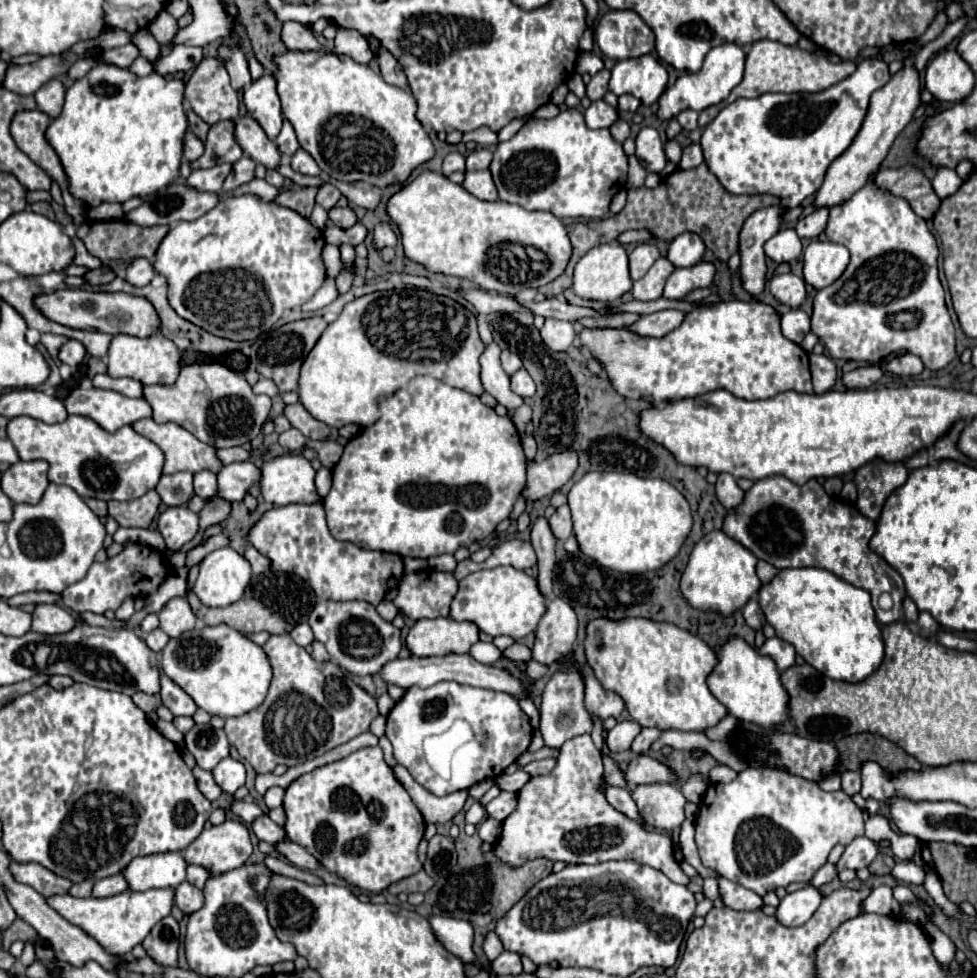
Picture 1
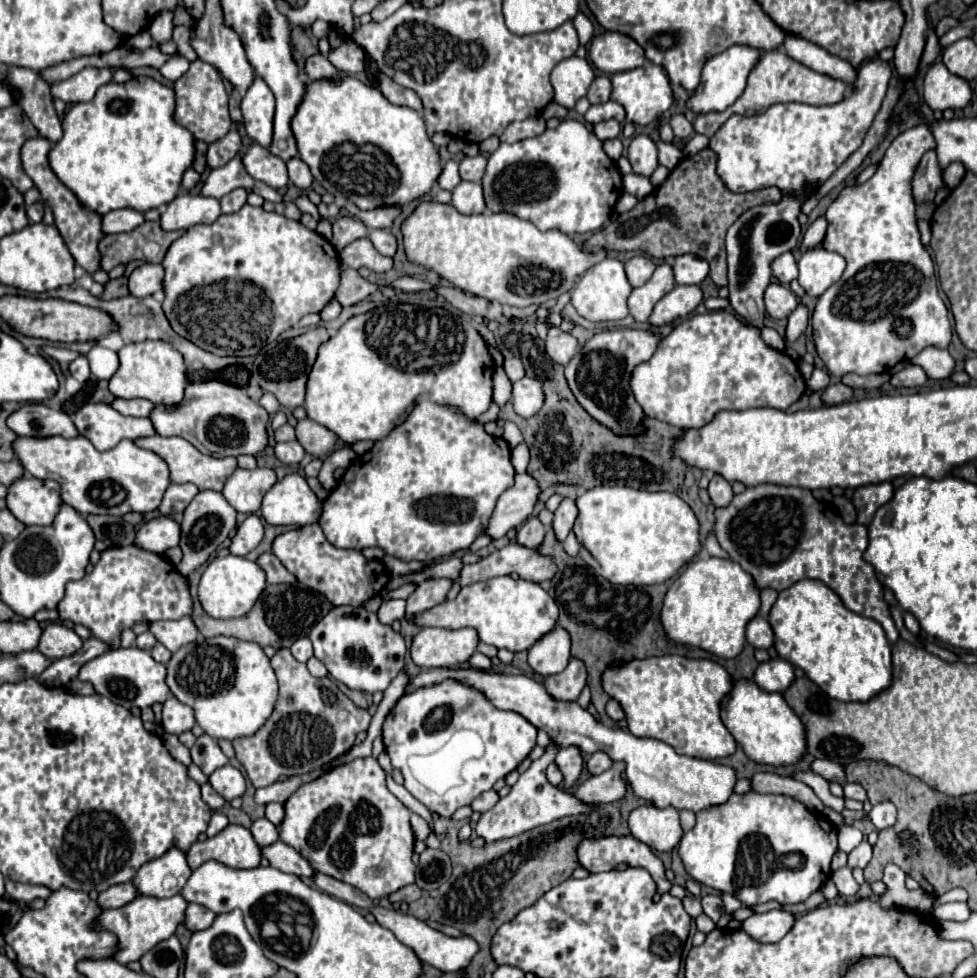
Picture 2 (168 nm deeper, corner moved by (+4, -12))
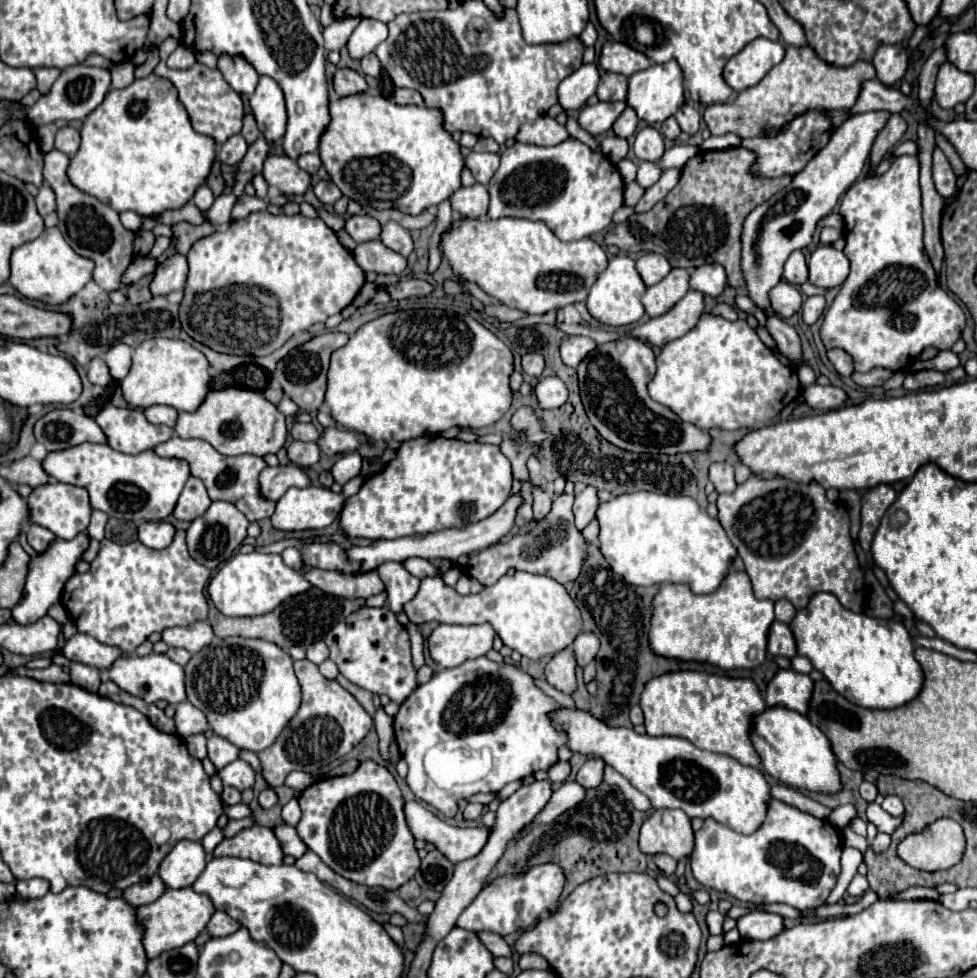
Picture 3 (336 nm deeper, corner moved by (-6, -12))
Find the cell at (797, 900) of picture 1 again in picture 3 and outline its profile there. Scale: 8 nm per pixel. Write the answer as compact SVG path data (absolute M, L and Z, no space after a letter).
M750 912L738 918L738 930L748 940L770 940L784 930L784 918L770 912Z

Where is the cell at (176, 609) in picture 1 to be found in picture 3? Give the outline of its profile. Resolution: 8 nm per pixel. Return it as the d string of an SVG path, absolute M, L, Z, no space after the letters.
M194 622L186 628L166 628L166 632L162 632L162 640L168 646L186 648L192 654L202 650L206 644L210 644L212 638L214 638L214 632L208 622Z

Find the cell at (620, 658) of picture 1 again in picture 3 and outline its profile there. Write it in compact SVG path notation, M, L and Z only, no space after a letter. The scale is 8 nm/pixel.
M678 670L656 676L640 696L644 726L650 736L680 736L706 752L726 754L746 766L760 768L760 756L750 742L754 714L764 710L758 686L748 678L730 678L700 670Z

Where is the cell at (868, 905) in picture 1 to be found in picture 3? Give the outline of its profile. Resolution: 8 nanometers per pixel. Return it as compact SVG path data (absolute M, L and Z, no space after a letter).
M870 802L866 808L866 818L880 830L880 832L894 832L894 828L902 822L902 818L894 818L884 812L876 802Z

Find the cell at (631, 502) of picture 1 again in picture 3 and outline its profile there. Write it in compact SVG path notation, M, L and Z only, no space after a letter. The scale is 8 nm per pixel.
M632 492L602 502L596 512L600 552L628 584L652 586L684 582L696 594L714 592L732 568L736 548L718 520L712 520L694 498L656 492Z

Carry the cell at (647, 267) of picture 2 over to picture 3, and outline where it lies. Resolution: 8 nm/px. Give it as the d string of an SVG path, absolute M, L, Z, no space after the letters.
M652 252L640 256L636 260L636 268L638 268L638 274L642 276L642 280L648 288L654 286L656 282L660 282L672 270L672 266L668 264L668 260L664 256L652 254Z

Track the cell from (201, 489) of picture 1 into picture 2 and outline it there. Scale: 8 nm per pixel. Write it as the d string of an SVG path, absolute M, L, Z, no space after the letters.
M198 492L196 498L190 502L190 506L184 510L184 520L180 524L180 550L182 560L176 566L180 574L188 576L196 568L208 562L208 558L218 550L218 546L230 536L230 532L236 528L236 510L226 502L226 498L220 492Z

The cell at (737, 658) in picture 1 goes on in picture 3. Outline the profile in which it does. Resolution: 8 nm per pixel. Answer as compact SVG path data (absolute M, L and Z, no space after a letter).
M780 704L766 706L760 714L754 716L750 740L762 758L762 770L778 778L780 782L802 790L818 792L840 790L836 756L832 754L828 738L816 724L810 724L810 720L800 712L782 708Z

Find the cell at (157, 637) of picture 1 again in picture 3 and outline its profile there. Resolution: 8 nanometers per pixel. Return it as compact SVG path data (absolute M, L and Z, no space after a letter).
M170 648L170 650L166 652L166 656L168 656L170 660L174 660L176 664L182 664L182 666L184 666L184 664L190 660L192 654L190 654L188 650L184 650L184 648Z

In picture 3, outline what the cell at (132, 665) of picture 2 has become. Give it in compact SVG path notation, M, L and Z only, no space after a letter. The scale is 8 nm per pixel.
M148 654L148 656L122 656L108 670L108 678L124 692L142 698L148 704L156 704L158 700L166 700L170 704L178 704L186 700L184 692L184 670L180 664L174 664L166 654Z

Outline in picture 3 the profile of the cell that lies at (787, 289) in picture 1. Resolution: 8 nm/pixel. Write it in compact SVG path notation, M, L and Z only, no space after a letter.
M780 280L778 286L774 286L770 292L772 292L772 308L776 310L778 316L790 318L802 308L802 294L794 284Z

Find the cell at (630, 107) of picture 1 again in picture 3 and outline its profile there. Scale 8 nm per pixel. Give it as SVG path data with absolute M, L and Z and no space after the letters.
M598 102L596 106L584 106L580 110L578 122L592 136L604 134L612 128L616 118L624 112L626 102Z

